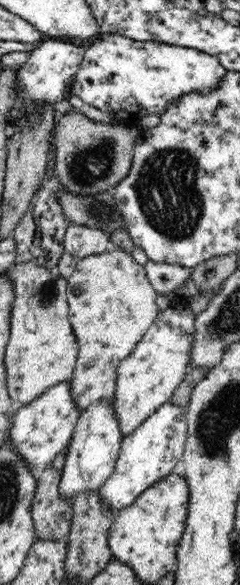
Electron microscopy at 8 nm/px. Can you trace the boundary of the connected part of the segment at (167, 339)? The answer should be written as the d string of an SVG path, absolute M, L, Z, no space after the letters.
M183 297L172 298L169 306L167 311L163 311L163 313L159 311L155 322L150 326L147 333L141 337L141 341L133 347L129 357L121 359L121 363L119 363L114 394L115 401L112 402L112 408L115 410L116 418L120 422L123 437L133 433L133 430L137 429L141 422L145 421L152 413L155 413L165 401L170 400L189 369L192 337L197 332L196 315L190 309L188 300Z

